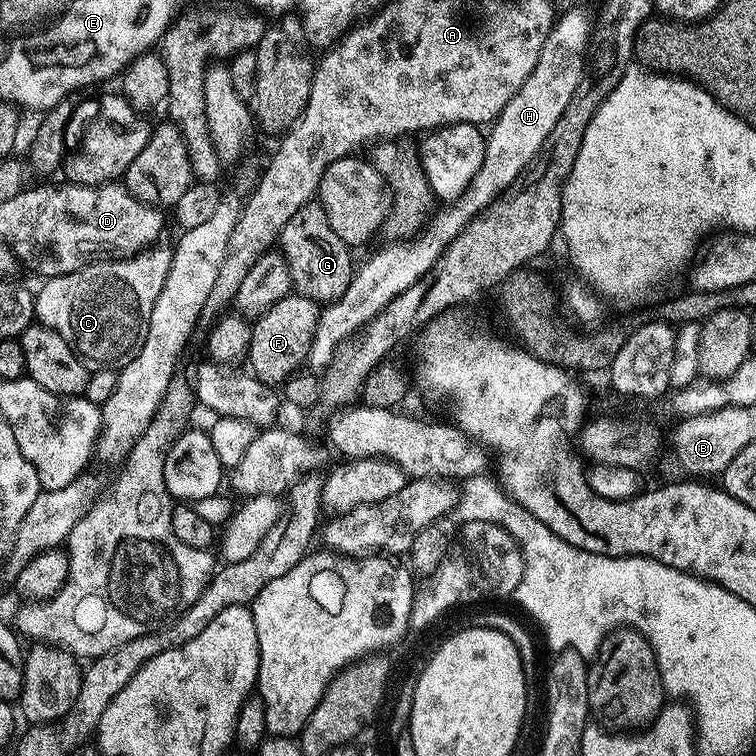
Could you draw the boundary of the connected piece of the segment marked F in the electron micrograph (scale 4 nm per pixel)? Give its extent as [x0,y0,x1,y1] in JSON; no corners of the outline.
[246,294,321,385]

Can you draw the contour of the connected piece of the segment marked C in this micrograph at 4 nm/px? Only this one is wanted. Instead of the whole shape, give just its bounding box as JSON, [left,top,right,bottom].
[35,246,172,370]

